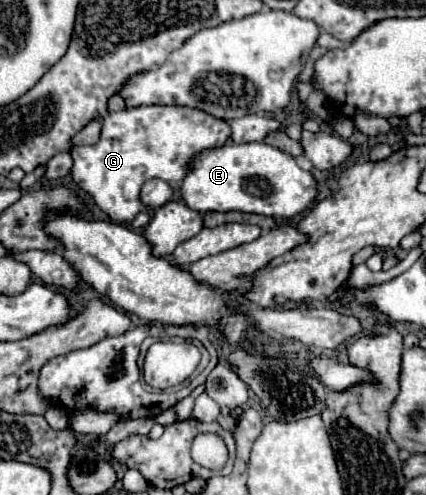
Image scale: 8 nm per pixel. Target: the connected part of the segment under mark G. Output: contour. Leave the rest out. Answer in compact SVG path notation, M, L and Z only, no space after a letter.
M138 106L110 112L102 122L100 140L96 144L72 148L72 178L114 222L132 222L134 216L146 208L140 200L140 188L146 180L162 178L176 188L200 152L224 146L228 138L230 126L198 108Z

